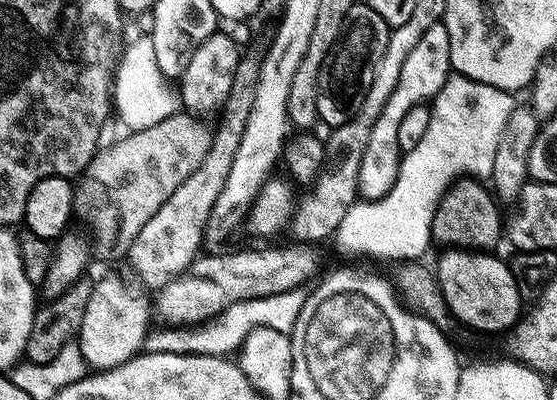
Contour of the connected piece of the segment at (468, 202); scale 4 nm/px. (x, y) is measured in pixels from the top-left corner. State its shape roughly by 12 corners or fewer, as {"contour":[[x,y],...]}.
{"contour":[[461,176],[433,217],[434,243],[489,252],[503,238],[498,199]]}

